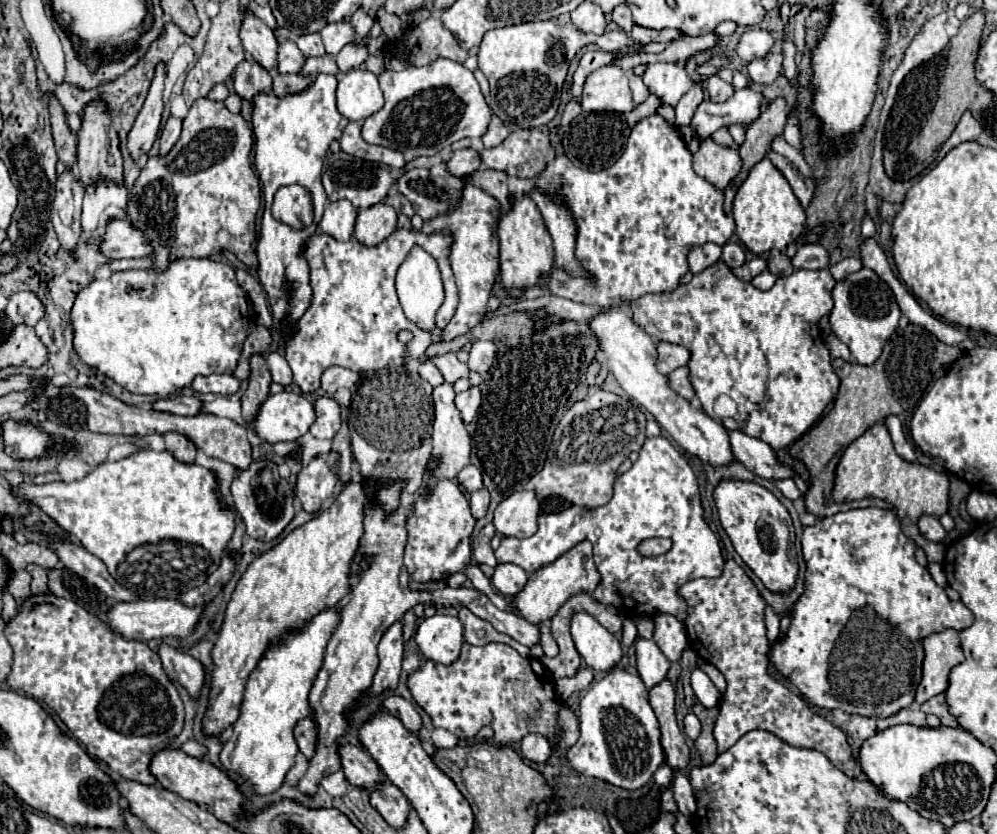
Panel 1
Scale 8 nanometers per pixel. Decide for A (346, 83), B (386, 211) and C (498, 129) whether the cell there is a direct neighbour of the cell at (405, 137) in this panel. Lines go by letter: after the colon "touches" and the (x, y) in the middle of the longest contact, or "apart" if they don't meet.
A: touches (383, 98)
B: apart
C: touches (487, 126)

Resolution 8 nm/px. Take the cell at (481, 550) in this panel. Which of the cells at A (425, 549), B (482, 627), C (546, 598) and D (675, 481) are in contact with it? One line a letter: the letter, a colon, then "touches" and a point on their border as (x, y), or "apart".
A: touches (471, 550)
B: apart
C: apart
D: touches (495, 556)

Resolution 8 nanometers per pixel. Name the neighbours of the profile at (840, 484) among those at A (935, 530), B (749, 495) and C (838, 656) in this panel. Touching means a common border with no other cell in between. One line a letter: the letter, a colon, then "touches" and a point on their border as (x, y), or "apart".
A: touches (927, 514)
B: apart
C: touches (897, 516)

